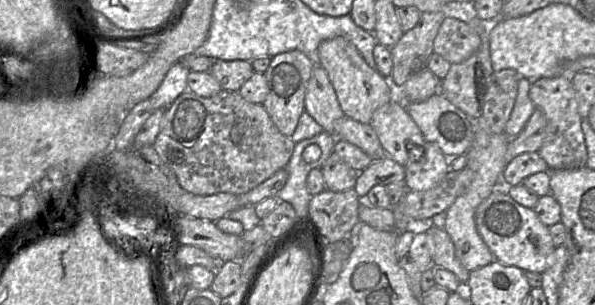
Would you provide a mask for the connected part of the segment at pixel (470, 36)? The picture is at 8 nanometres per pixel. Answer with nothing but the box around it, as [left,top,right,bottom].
[434,17,480,64]

